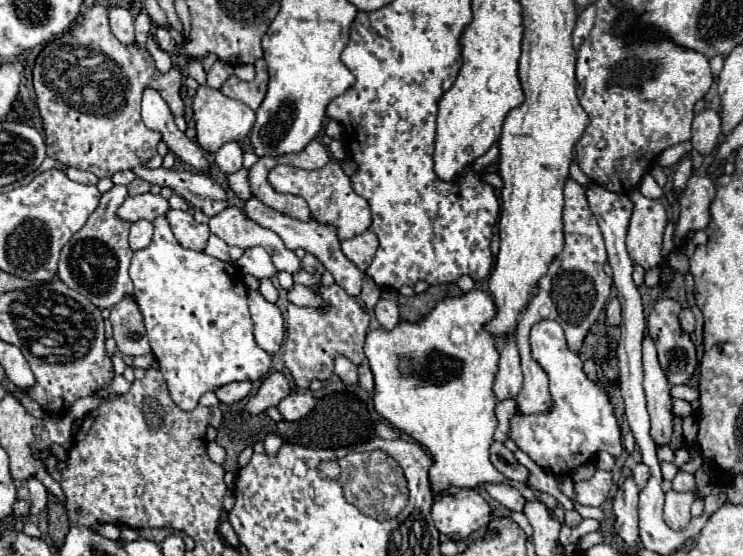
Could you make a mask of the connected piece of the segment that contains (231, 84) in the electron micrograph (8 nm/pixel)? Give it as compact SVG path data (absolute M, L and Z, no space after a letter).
M260 58L256 62L256 78L252 82L242 82L236 76L230 76L226 84L220 88L220 92L228 98L234 98L238 102L244 102L252 110L258 110L262 104L266 92L268 92L268 68L266 62Z

